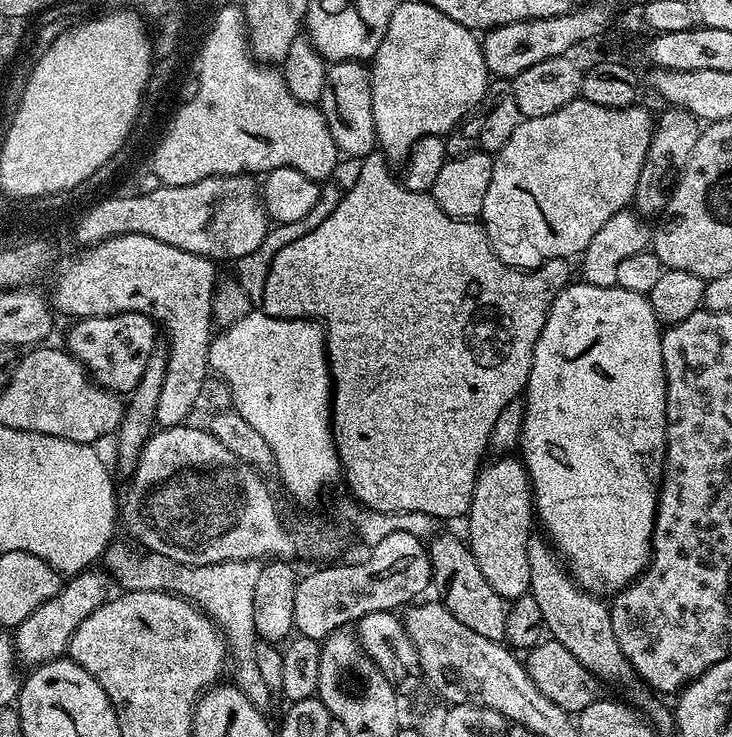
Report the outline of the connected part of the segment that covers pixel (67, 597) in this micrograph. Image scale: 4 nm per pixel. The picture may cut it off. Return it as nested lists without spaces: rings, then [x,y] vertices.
[[[103,571],[77,572],[69,580],[72,580],[69,584],[68,581],[61,583],[50,602],[42,602],[42,606],[38,606],[38,610],[34,610],[30,618],[26,618],[15,628],[16,658],[21,665],[28,664],[27,667],[33,669],[51,660],[61,659],[68,651],[68,643],[74,630],[78,630],[78,626],[82,626],[82,622],[86,622],[86,618],[90,618],[90,614],[94,614],[94,610],[98,610],[98,606],[109,599],[110,580]]]

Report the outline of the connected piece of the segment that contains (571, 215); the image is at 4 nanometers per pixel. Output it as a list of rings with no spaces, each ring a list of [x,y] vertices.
[[[577,98],[562,106],[562,110],[554,110],[554,114],[521,119],[506,146],[495,153],[490,190],[486,190],[482,213],[482,227],[502,262],[527,270],[536,267],[536,252],[544,260],[579,257],[586,246],[590,246],[590,238],[594,238],[614,214],[631,205],[632,191],[638,186],[638,170],[642,170],[654,127],[654,116],[640,107],[607,108]]]

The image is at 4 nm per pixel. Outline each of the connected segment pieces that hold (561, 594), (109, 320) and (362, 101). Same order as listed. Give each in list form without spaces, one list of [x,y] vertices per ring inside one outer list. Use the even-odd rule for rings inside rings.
[[[533,538],[528,544],[528,557],[532,575],[530,594],[534,602],[538,602],[543,627],[548,627],[547,635],[566,646],[566,650],[570,650],[570,654],[574,654],[574,658],[578,658],[578,662],[582,662],[582,666],[586,666],[586,670],[590,670],[601,681],[631,677],[632,663],[622,654],[618,638],[614,638],[611,607],[607,603],[603,604],[599,595],[587,592],[565,575],[565,565],[558,559],[547,539]]]
[[[123,312],[113,316],[85,316],[77,319],[68,332],[67,351],[102,389],[110,393],[131,394],[146,370],[146,362],[157,347],[156,328],[151,316]]]
[[[359,60],[332,62],[327,65],[327,69],[318,107],[326,118],[330,138],[334,138],[336,148],[344,156],[369,156],[378,148],[374,130],[374,106],[370,106],[372,77],[369,69]]]

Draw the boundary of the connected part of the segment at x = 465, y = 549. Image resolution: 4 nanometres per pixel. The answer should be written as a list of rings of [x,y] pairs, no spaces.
[[[456,536],[431,537],[427,545],[429,561],[432,564],[432,580],[435,587],[440,587],[439,599],[444,607],[462,622],[474,634],[482,634],[482,638],[504,640],[504,623],[506,622],[506,601],[498,594],[494,594],[494,586],[486,582],[482,570],[478,570],[478,562],[474,562],[474,554],[463,539]]]

